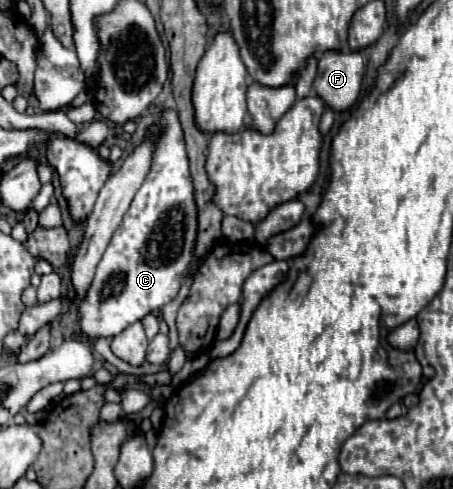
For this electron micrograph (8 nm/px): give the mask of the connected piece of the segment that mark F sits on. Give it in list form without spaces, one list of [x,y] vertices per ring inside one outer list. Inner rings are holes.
[[[323,52],[313,82],[317,96],[333,112],[349,110],[359,98],[365,64],[359,52]]]

